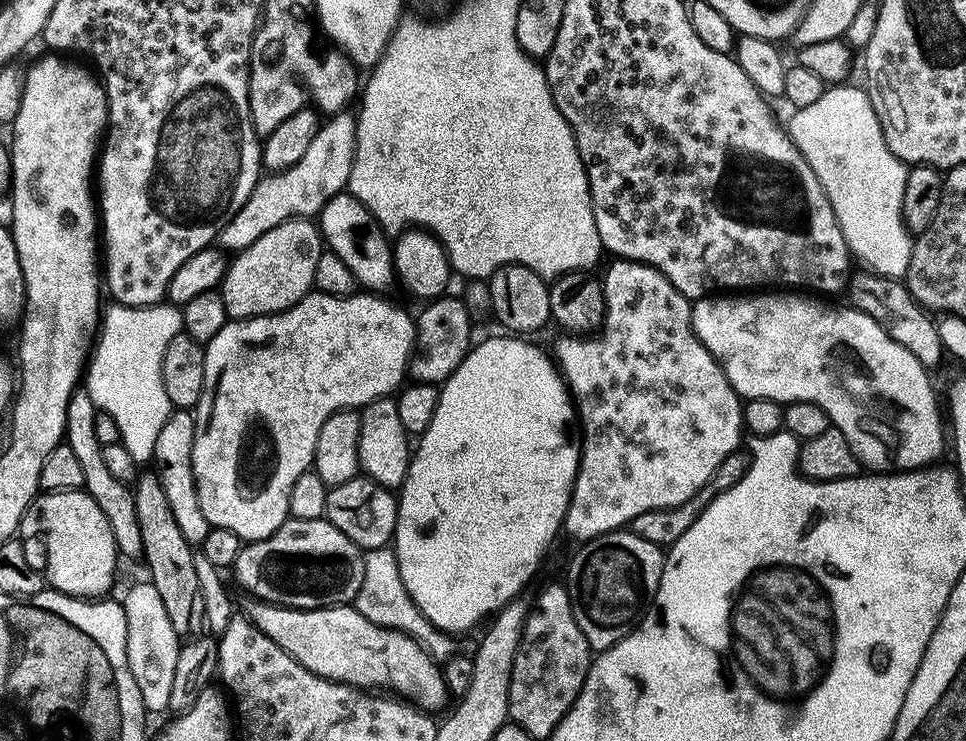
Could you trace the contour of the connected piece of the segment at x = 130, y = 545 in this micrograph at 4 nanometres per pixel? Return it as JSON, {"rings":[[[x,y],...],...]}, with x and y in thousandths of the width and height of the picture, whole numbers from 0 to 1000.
{"rings":[[[80,526],[72,537],[72,548],[68,553],[68,575],[70,586],[68,596],[72,607],[81,617],[85,634],[89,644],[87,659],[90,667],[101,680],[102,687],[113,702],[118,721],[118,731],[125,752],[142,750],[148,752],[149,740],[147,729],[147,714],[143,704],[143,687],[140,683],[140,663],[134,655],[122,650],[118,640],[110,630],[108,617],[108,602],[101,596],[100,565],[105,555],[99,551],[97,538],[90,526]]]}

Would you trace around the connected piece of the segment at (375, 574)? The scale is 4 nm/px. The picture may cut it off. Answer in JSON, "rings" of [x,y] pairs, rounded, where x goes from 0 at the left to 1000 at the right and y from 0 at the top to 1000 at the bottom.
{"rings":[[[405,738],[380,746],[377,752],[377,762],[379,764],[379,780],[375,785],[375,796],[369,803],[366,811],[366,819],[376,831],[383,834],[383,839],[387,839],[391,845],[407,848],[410,853],[418,853],[421,858],[428,858],[440,877],[452,887],[464,885],[471,877],[473,865],[453,852],[435,827],[433,818],[424,807],[424,802],[416,785],[412,753]]]}

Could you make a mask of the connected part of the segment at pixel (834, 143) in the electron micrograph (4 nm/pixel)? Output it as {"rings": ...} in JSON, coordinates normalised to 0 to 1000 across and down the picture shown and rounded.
{"rings":[[[880,115],[860,117],[856,127],[851,130],[850,136],[827,147],[826,198],[829,208],[839,219],[840,228],[847,238],[856,266],[859,267],[883,347],[887,352],[892,351],[900,368],[914,372],[916,378],[935,379],[942,362],[946,328],[945,314],[940,312],[940,305],[936,301],[936,269],[942,227],[930,213],[925,213],[921,197],[917,197],[913,170],[905,154],[905,143],[898,123],[893,117],[884,119]]]}

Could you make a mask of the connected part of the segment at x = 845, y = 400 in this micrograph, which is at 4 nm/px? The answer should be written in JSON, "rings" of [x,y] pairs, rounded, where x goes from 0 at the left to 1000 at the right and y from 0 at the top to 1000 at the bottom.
{"rings":[[[738,397],[728,405],[719,406],[716,412],[716,433],[718,445],[735,472],[735,478],[747,494],[752,510],[758,525],[771,541],[781,537],[797,537],[801,543],[813,548],[818,545],[842,545],[861,565],[862,574],[876,588],[880,607],[890,621],[891,628],[903,640],[927,640],[930,637],[951,637],[958,632],[964,632],[969,621],[977,610],[977,583],[979,588],[979,567],[973,563],[973,545],[969,541],[969,524],[965,520],[962,498],[957,495],[942,472],[936,467],[930,467],[921,451],[901,424],[890,421],[887,416],[875,413],[875,416],[860,416],[857,410],[848,410],[848,404],[837,402],[832,397]]]}

